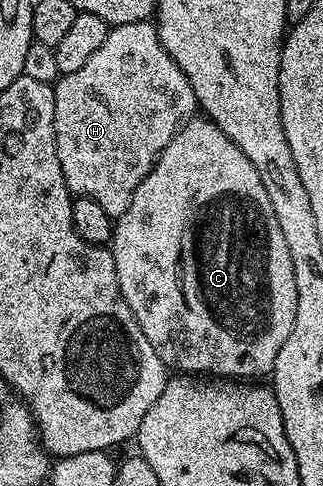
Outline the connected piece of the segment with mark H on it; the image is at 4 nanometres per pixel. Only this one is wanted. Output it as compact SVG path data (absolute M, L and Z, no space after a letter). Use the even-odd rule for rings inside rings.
M151 20L110 27L105 36L105 44L101 44L101 48L97 48L97 52L93 52L93 56L89 56L88 62L83 67L77 68L77 72L59 74L57 80L59 82L54 83L53 128L57 144L57 160L61 160L61 172L65 176L65 184L72 196L97 200L97 204L101 204L101 208L105 208L105 212L109 212L112 220L117 219L129 208L137 184L141 184L141 180L145 180L145 176L151 171L155 161L159 159L159 153L166 148L169 140L173 140L173 136L178 134L180 126L196 113L197 103L193 88L189 84L185 72L173 60L173 56L169 56L169 52L165 52L159 39L158 29Z

